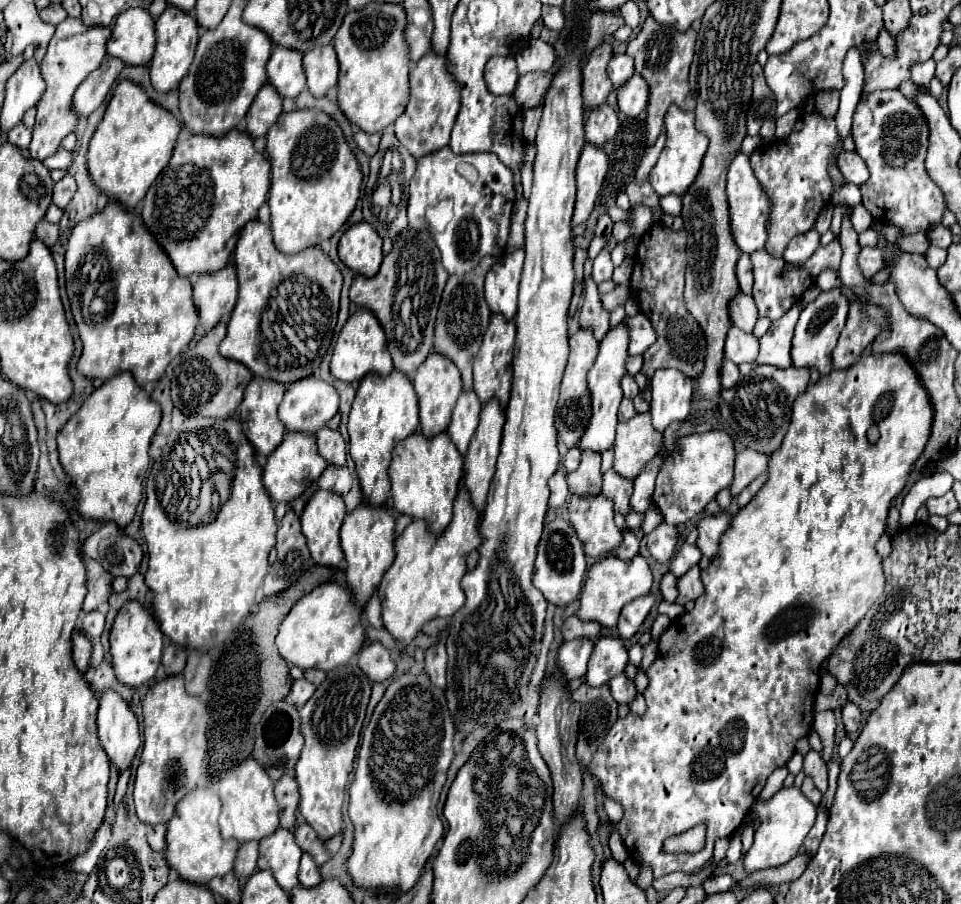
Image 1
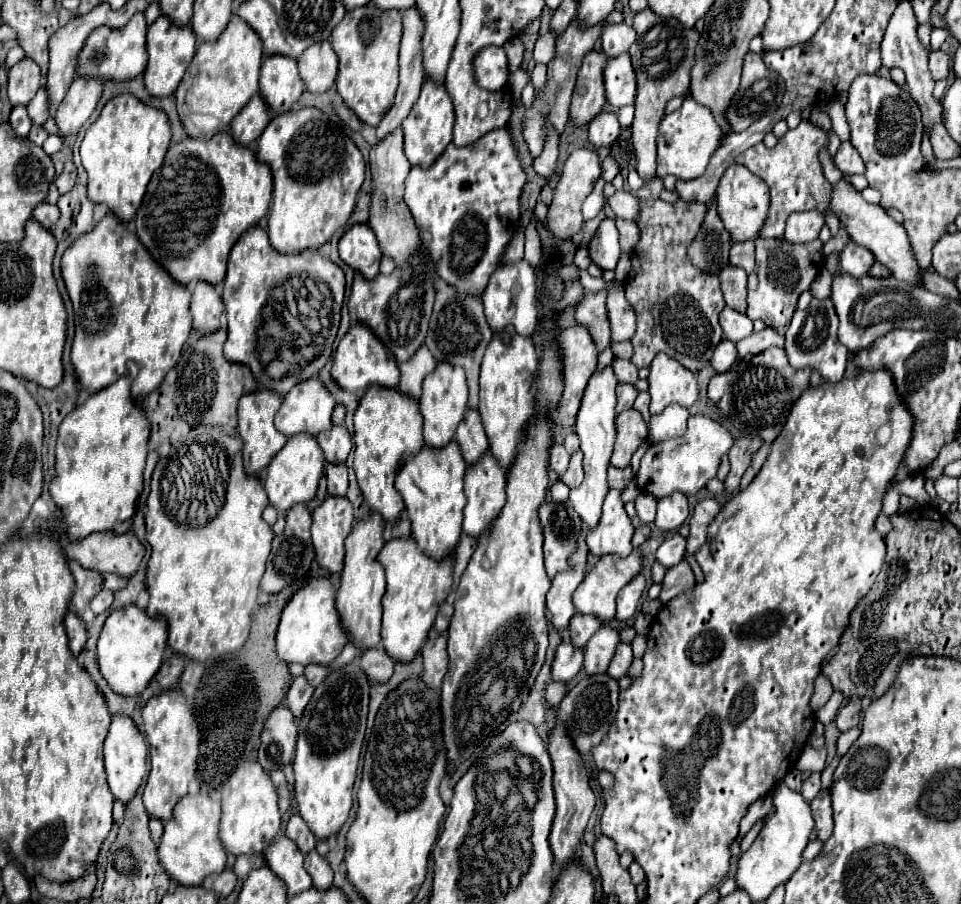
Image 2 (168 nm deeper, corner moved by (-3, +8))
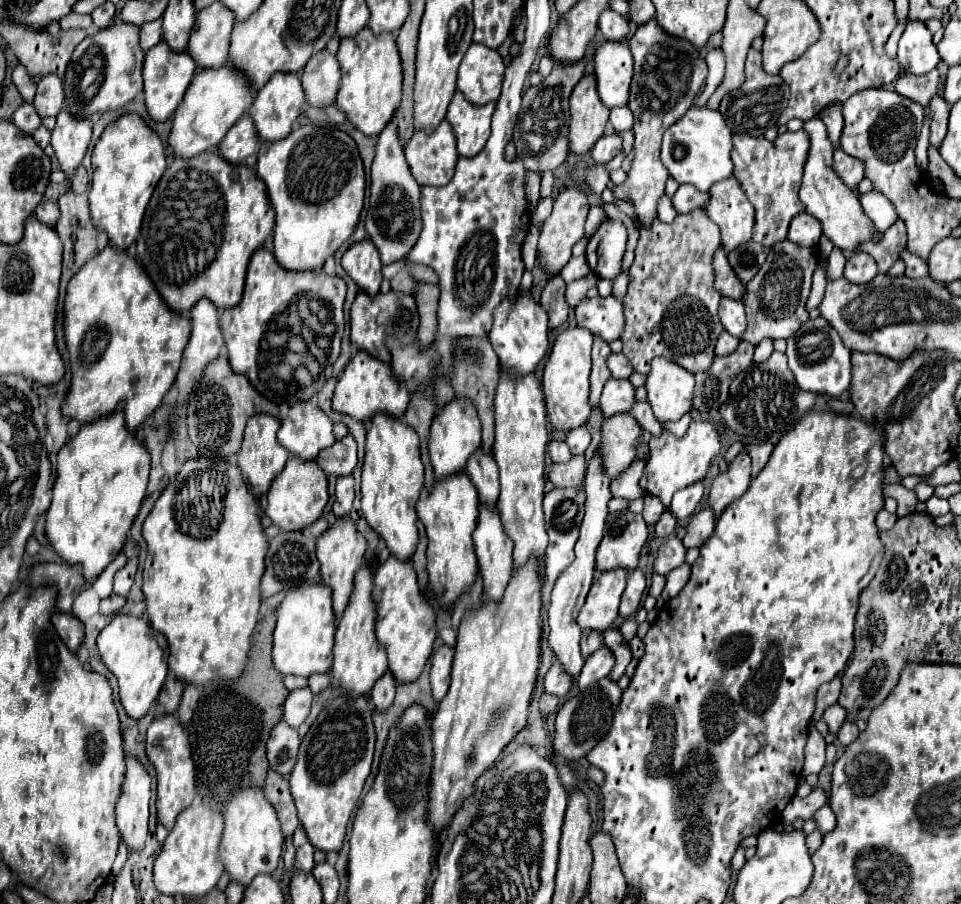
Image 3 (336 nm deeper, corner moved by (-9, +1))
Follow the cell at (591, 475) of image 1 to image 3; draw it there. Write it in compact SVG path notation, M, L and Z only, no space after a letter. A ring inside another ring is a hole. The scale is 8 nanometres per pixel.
M573 456L567 464L553 464L549 480L557 488L577 488L577 484L583 482L585 468L587 468L585 456Z

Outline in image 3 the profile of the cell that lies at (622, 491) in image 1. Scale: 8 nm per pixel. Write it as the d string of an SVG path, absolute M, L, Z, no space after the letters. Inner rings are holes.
M635 458L635 462L625 472L621 472L617 478L611 480L611 494L615 498L625 498L625 500L643 498L645 492L639 486L643 466L645 466L645 458Z

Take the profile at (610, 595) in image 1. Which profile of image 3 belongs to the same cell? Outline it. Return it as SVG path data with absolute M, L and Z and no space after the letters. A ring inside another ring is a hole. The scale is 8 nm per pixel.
M625 568L601 572L601 576L593 582L577 618L577 624L583 630L605 632L617 620L619 598L625 590L625 578L627 578Z

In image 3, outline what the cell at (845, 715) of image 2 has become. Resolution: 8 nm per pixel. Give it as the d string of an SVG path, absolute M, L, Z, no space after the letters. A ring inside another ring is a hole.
M845 720L843 726L841 726L841 730L837 732L837 738L839 738L839 742L843 746L849 746L851 742L855 742L857 736L859 736L859 730L857 730L857 724L853 720Z

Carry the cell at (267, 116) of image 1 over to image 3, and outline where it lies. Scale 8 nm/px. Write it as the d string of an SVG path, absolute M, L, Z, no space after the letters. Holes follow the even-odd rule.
M249 114L241 116L241 120L233 124L233 128L225 134L225 138L219 144L221 156L233 164L245 162L245 158L255 154L257 148L259 148L259 136Z

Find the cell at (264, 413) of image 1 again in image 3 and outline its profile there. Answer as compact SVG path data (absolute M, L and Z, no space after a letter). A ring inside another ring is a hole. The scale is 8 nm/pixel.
M255 414L247 420L243 446L237 454L237 464L243 472L243 480L247 482L249 490L255 496L267 494L273 478L285 468L285 462L289 458L289 452L285 452L285 448L281 448L281 444L277 444L277 428L279 426L281 426L281 422L271 414Z

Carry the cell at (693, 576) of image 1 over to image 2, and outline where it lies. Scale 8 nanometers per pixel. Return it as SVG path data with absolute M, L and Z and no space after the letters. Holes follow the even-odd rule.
M681 561L675 567L669 567L665 573L665 579L661 583L661 593L659 593L659 601L667 603L671 601L671 597L679 595L683 589L689 589L689 585L695 583L693 571L689 567L687 561Z

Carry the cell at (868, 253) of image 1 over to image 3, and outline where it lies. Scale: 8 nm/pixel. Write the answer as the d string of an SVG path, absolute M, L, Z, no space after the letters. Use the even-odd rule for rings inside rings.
M853 252L845 264L845 278L855 284L867 284L877 276L877 262L865 252Z

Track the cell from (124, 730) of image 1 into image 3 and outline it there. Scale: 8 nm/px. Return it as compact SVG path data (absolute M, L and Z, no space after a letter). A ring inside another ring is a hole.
M127 754L123 786L115 806L115 814L121 838L127 842L129 848L135 850L141 850L145 844L149 822L149 796L151 776L147 768L133 754Z

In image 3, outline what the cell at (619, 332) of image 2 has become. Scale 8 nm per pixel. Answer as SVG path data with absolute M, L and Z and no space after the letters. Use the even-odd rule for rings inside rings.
M613 294L607 298L601 298L601 296L587 298L575 308L575 316L581 328L587 328L593 334L599 334L607 342L619 340L621 328L625 328L623 302Z

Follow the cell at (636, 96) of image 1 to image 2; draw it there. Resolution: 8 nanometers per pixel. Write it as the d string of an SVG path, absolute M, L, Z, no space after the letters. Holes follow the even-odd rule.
M621 53L617 57L607 59L603 67L603 83L605 83L605 97L613 107L633 105L637 81L629 53Z

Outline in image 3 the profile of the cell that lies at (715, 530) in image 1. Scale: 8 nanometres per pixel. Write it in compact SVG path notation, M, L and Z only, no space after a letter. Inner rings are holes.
M705 508L697 514L693 514L691 522L687 524L687 534L683 538L683 546L685 548L701 548L707 538L713 534L715 530L715 514L711 508Z

